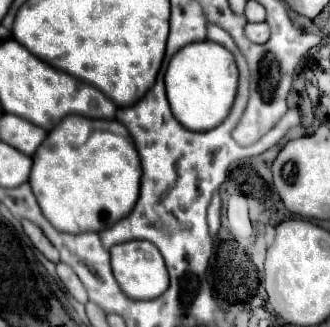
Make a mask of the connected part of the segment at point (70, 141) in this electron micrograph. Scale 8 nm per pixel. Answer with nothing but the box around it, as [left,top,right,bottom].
[31,116,141,234]

